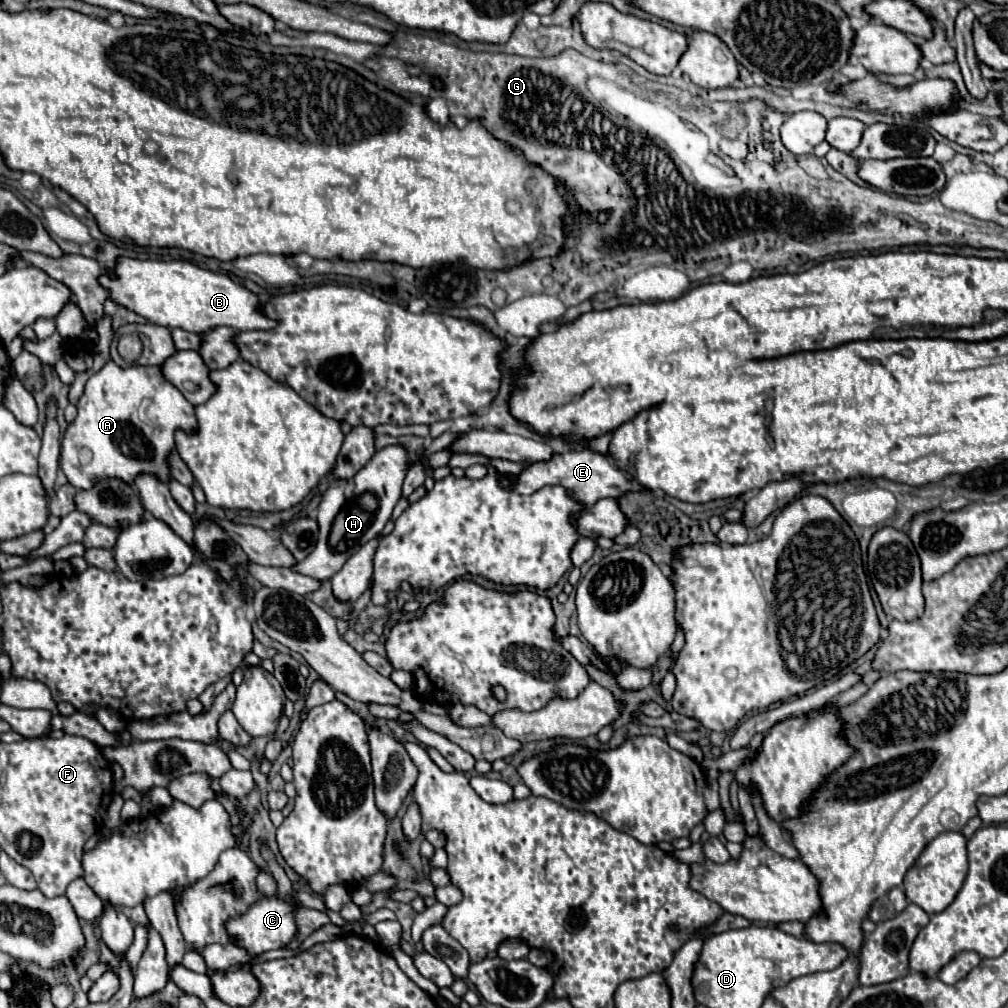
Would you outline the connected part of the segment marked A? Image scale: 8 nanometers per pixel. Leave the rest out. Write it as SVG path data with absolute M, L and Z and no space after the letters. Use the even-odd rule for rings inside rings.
M107 361L87 379L85 391L77 401L77 409L79 415L73 423L69 423L61 441L61 471L77 489L89 489L101 477L117 477L125 483L133 483L133 475L141 471L169 481L167 455L169 449L175 447L175 429L193 431L197 427L193 405L161 375L159 367L119 367L113 361ZM143 399L151 399L147 417L153 425L147 425L137 417L137 409ZM85 447L93 455L87 465L83 459Z

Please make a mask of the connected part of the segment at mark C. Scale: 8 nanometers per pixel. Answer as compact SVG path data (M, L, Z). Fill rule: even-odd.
M261 899L261 901L255 901L253 905L249 905L245 913L231 917L225 923L225 929L231 935L233 945L243 947L249 955L261 955L265 951L283 947L285 943L289 943L295 937L295 933L297 933L295 911L283 899Z

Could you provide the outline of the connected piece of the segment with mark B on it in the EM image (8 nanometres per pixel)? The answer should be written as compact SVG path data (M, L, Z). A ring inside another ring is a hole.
M119 257L115 267L107 269L99 277L99 285L109 291L109 297L137 315L145 317L149 323L163 327L179 327L185 331L201 333L209 327L231 327L235 331L251 329L273 329L275 323L265 319L257 307L261 305L257 295L245 287L233 283L223 273L213 273L185 261L151 261L151 259L131 259Z

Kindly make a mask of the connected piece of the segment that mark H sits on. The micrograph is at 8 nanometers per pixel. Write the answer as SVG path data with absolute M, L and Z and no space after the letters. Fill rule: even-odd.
M391 445L373 455L373 459L351 479L335 481L327 487L319 505L319 539L315 549L291 569L315 579L331 579L345 561L355 555L369 539L373 539L391 519L393 507L401 497L401 485L407 473L407 451L401 445Z

